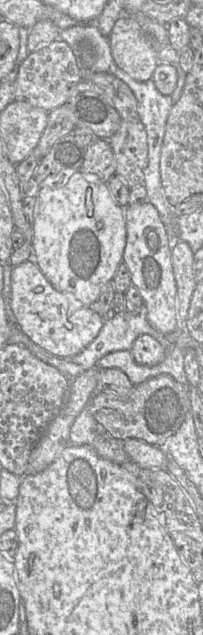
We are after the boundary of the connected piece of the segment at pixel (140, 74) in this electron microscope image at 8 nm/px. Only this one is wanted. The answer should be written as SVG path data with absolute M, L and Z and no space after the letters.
M120 16L109 35L117 66L138 81L152 79L159 59L142 24L133 16Z

